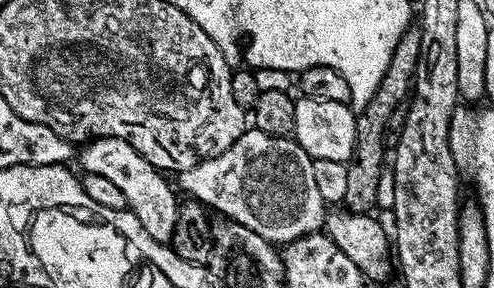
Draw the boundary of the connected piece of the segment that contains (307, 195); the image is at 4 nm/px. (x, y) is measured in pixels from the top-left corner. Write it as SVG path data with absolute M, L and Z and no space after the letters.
M248 127L229 149L222 151L222 155L183 170L179 174L179 188L184 188L191 200L199 201L209 210L217 209L239 228L254 231L254 235L262 235L262 239L273 243L287 243L324 229L326 204L314 181L312 162L308 152L292 137L266 135L261 129Z

